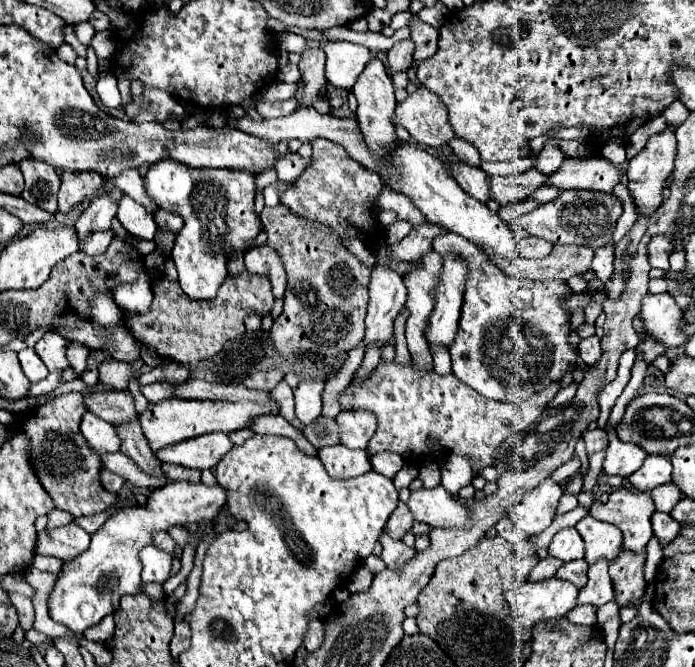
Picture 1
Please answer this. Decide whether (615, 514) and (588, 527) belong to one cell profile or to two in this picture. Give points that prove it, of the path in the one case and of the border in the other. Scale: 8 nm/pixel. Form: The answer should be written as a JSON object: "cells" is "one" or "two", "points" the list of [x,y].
{"cells":"two","points":[[589,513],[598,520],[609,522],[610,524],[614,524],[614,526],[618,526],[618,528],[620,528],[624,537],[625,551]]}

